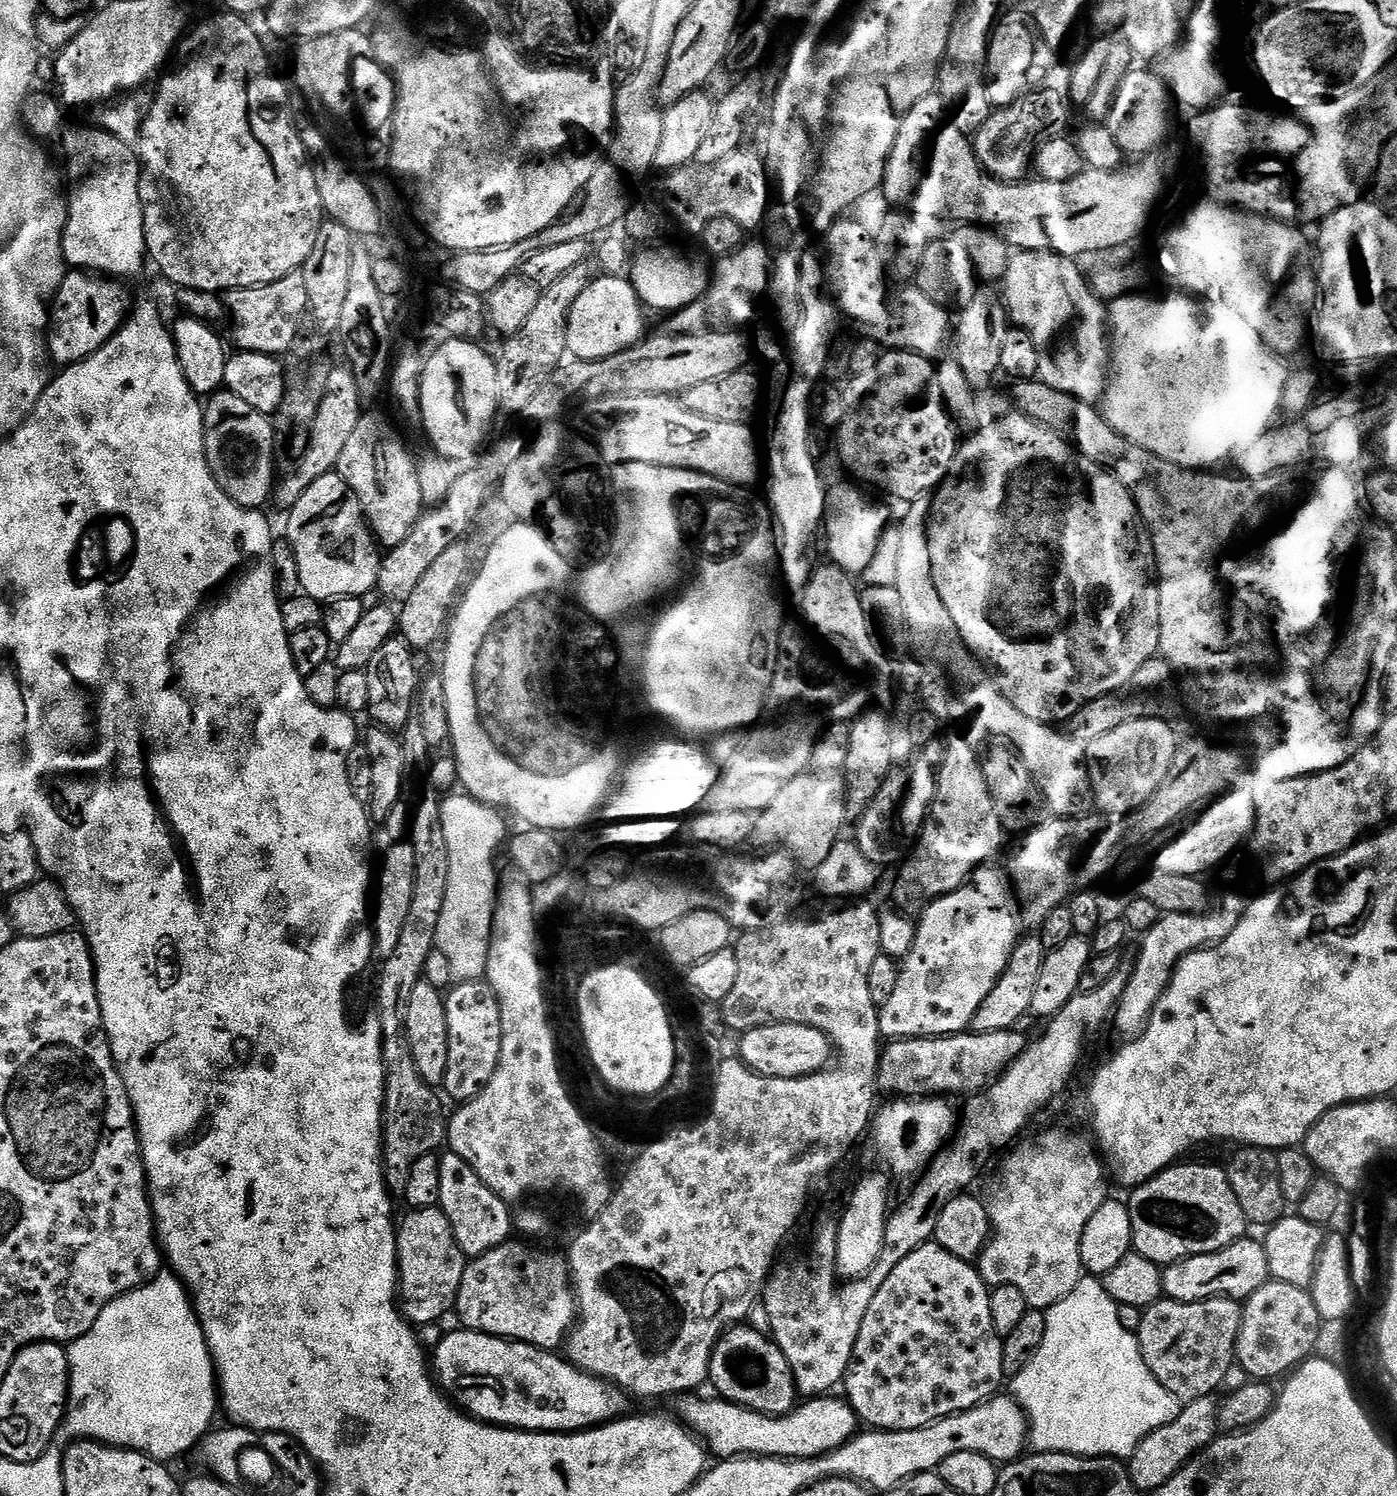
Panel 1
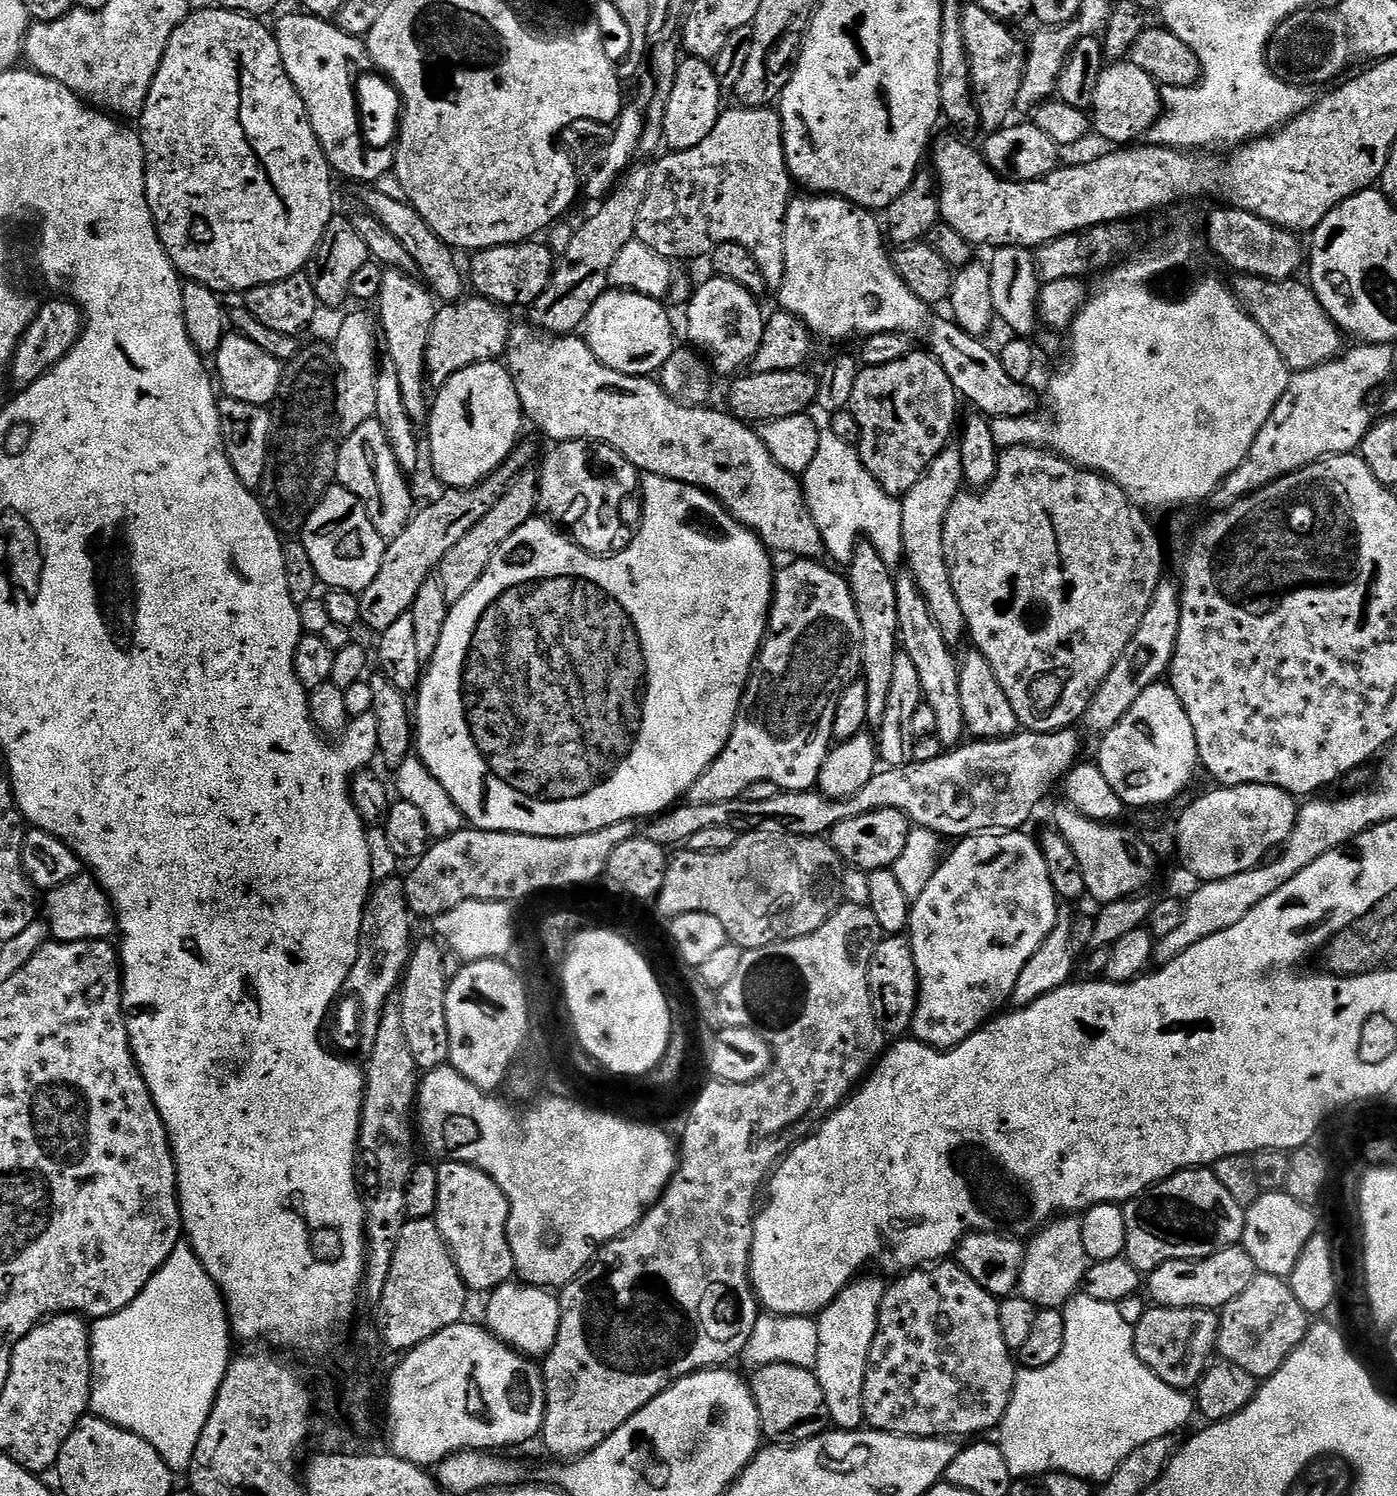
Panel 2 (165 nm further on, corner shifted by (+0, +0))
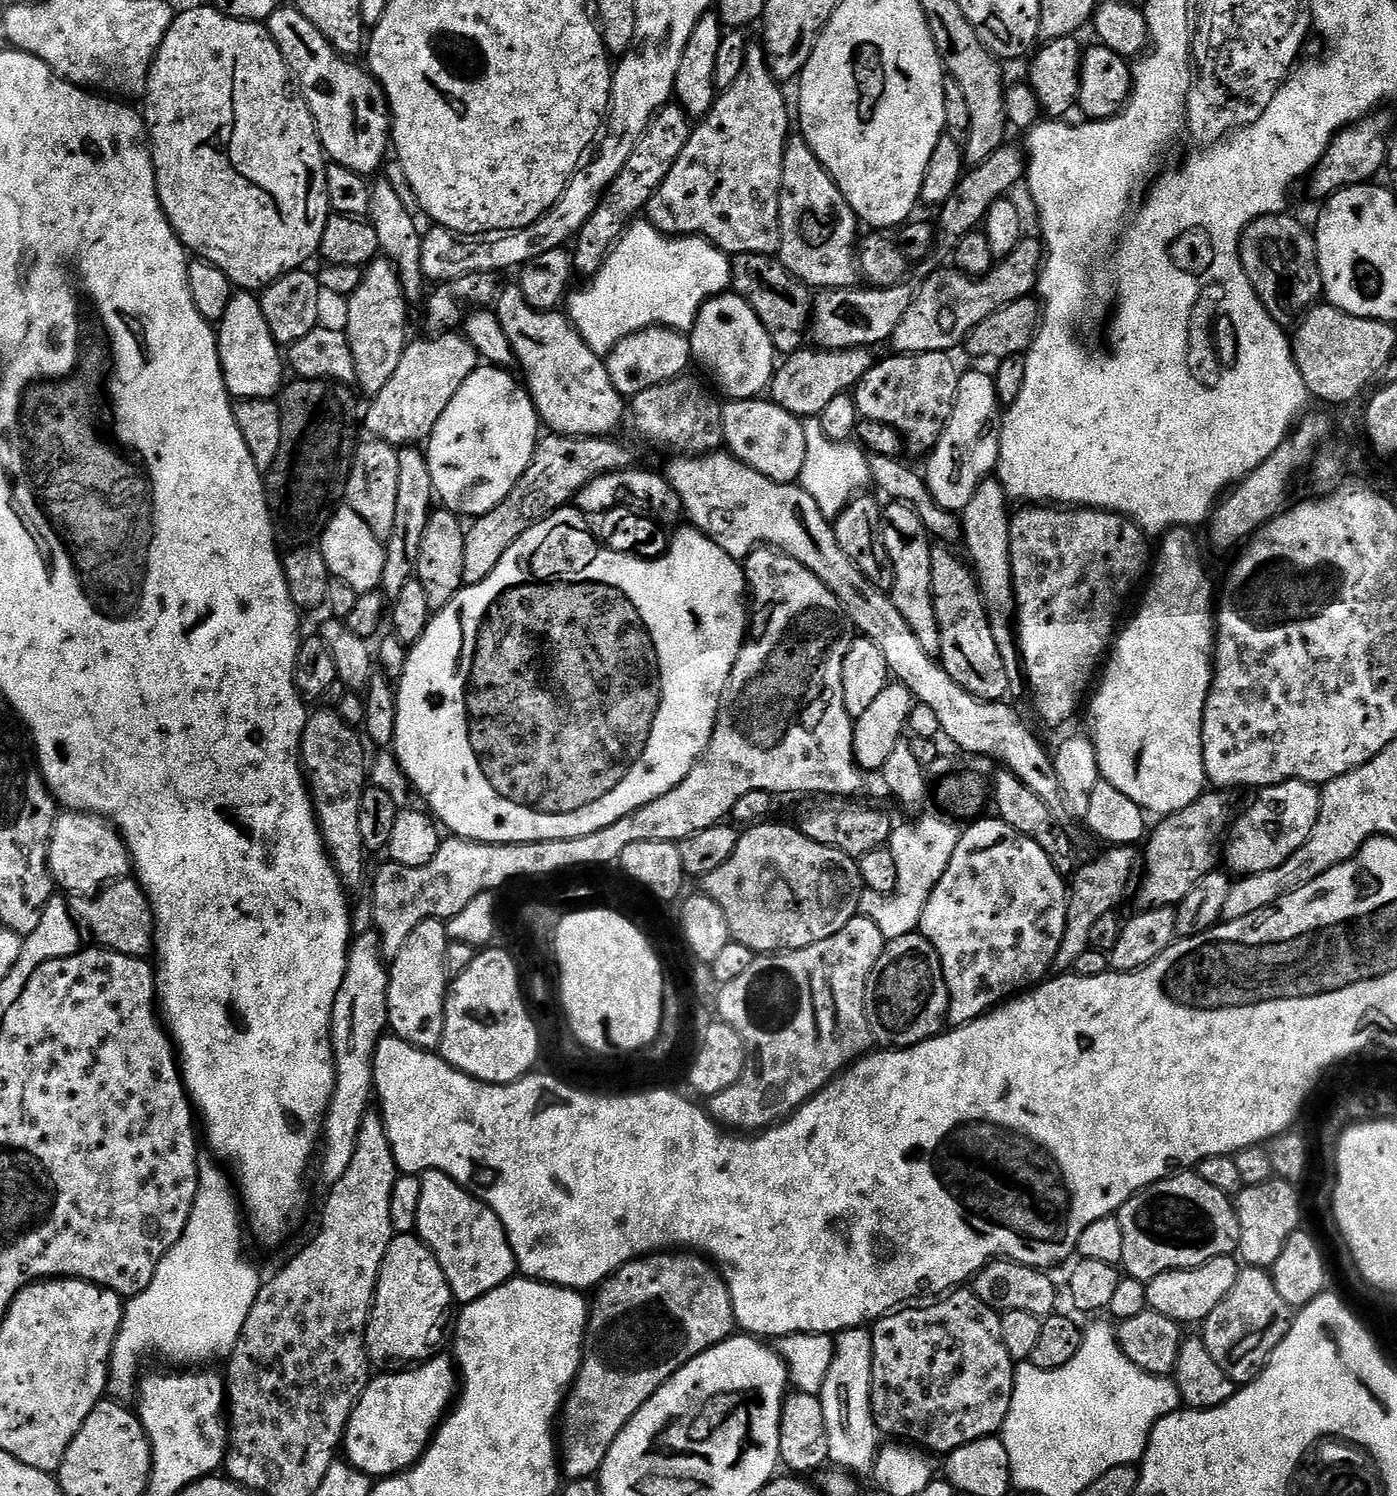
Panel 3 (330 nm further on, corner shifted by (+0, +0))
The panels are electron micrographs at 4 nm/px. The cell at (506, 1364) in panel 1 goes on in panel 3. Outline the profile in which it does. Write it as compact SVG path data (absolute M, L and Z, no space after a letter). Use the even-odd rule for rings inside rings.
M437 1354L407 1370L392 1370L387 1374L376 1374L369 1379L366 1390L356 1403L356 1409L348 1420L342 1445L343 1455L348 1464L371 1478L387 1478L408 1471L417 1464L420 1456L428 1448L440 1426L440 1421L448 1415L458 1396L458 1369L444 1354Z

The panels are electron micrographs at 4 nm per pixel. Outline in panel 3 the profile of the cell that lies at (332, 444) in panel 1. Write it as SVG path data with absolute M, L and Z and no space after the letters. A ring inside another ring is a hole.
M377 258L363 269L358 290L347 297L348 304L348 345L354 354L356 384L368 398L377 396L386 382L390 382L402 354L410 343L408 336L409 301L404 298L402 282L396 268L386 258Z

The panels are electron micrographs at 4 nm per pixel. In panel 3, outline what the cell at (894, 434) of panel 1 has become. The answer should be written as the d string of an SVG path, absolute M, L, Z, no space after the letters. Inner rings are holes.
M946 352L921 356L889 355L889 360L873 363L854 389L856 411L865 420L880 422L916 444L923 454L931 453L952 413L961 373Z

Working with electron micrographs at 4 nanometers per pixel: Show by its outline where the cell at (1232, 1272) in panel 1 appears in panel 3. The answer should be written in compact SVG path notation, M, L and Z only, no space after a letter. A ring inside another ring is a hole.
M1235 1255L1214 1258L1197 1268L1178 1268L1175 1272L1158 1274L1158 1278L1147 1281L1148 1308L1158 1314L1166 1314L1166 1318L1177 1320L1181 1326L1199 1325L1234 1290L1234 1282L1238 1282L1241 1265Z

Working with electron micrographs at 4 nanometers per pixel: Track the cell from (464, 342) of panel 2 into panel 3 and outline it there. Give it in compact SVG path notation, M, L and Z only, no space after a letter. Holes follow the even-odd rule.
M450 331L428 339L432 340L413 339L409 343L390 382L386 382L377 396L371 397L372 405L364 416L369 437L393 446L416 446L427 441L438 418L442 418L442 410L450 406L462 382L481 367L480 355L464 335Z

